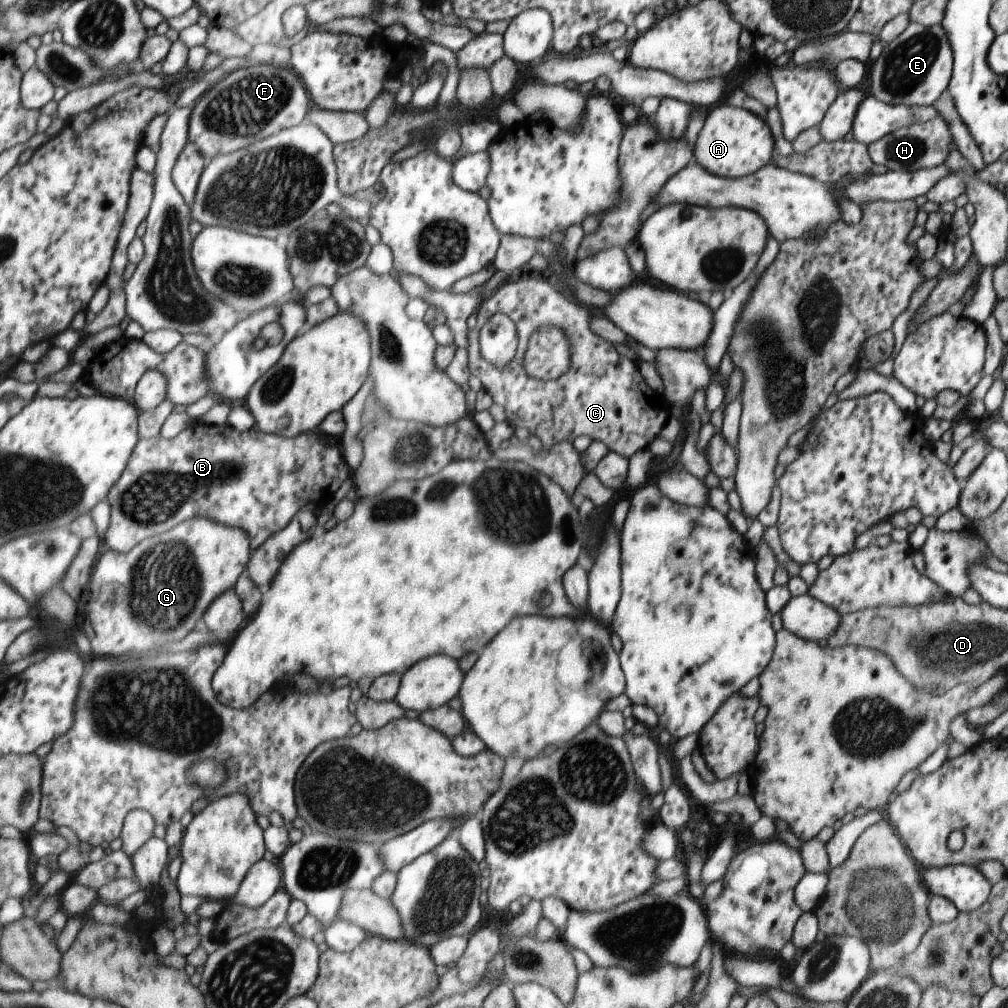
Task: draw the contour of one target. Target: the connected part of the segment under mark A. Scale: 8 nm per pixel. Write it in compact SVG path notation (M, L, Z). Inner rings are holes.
M726 104L713 108L707 114L697 134L693 150L695 161L706 172L731 179L754 174L763 167L763 164L769 162L771 154L773 154L773 138L763 119L746 109Z

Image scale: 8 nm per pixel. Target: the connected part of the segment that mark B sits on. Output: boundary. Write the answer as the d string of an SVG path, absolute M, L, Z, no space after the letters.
M193 424L173 439L160 434L157 438L139 440L123 480L111 488L109 502L113 506L113 520L109 532L103 536L104 548L120 553L131 552L139 540L169 532L193 516L205 516L231 528L245 530L254 551L287 528L309 502L321 506L343 486L345 480L352 481L351 468L341 450L323 439L323 434L313 432L297 438L283 438L262 432L256 425L239 432L233 426Z

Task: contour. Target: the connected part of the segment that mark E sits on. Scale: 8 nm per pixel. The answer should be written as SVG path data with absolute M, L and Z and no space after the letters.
M909 23L896 38L883 44L874 62L867 63L869 94L889 106L931 106L945 93L951 68L951 50L943 28L939 24L923 26Z

